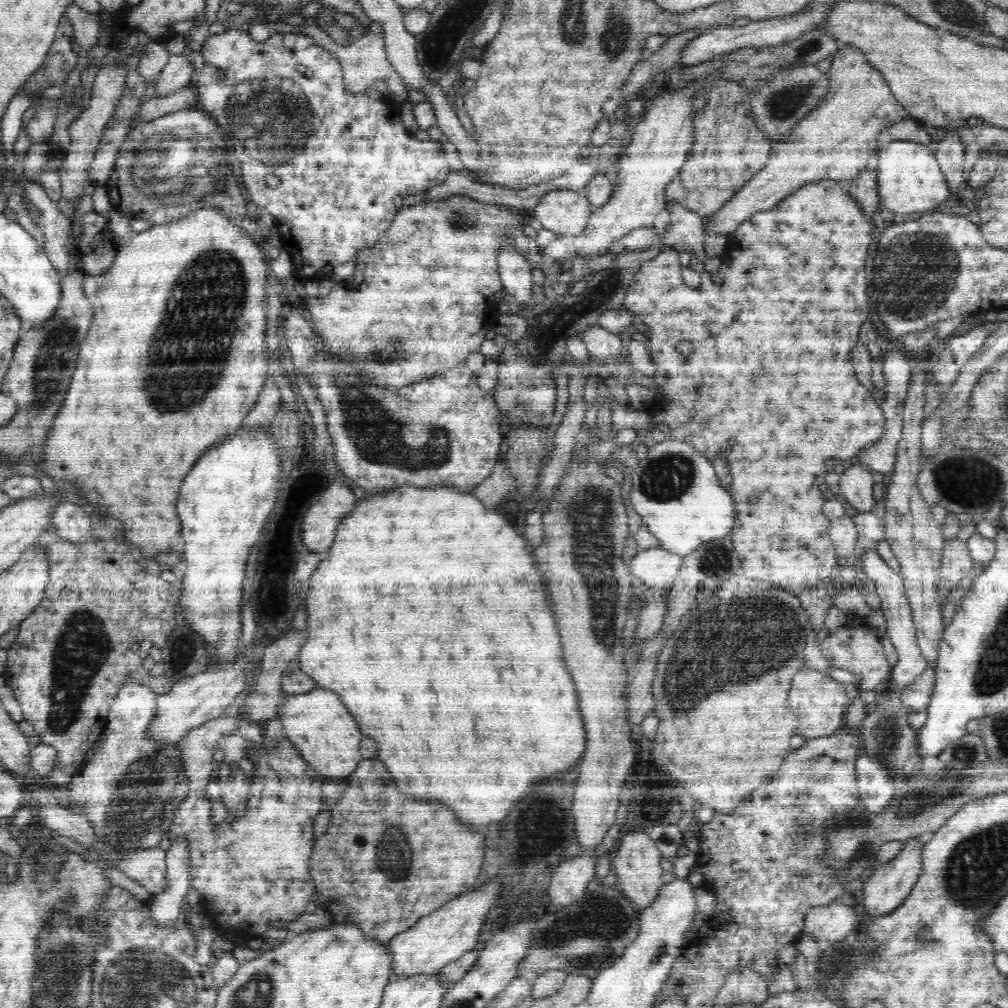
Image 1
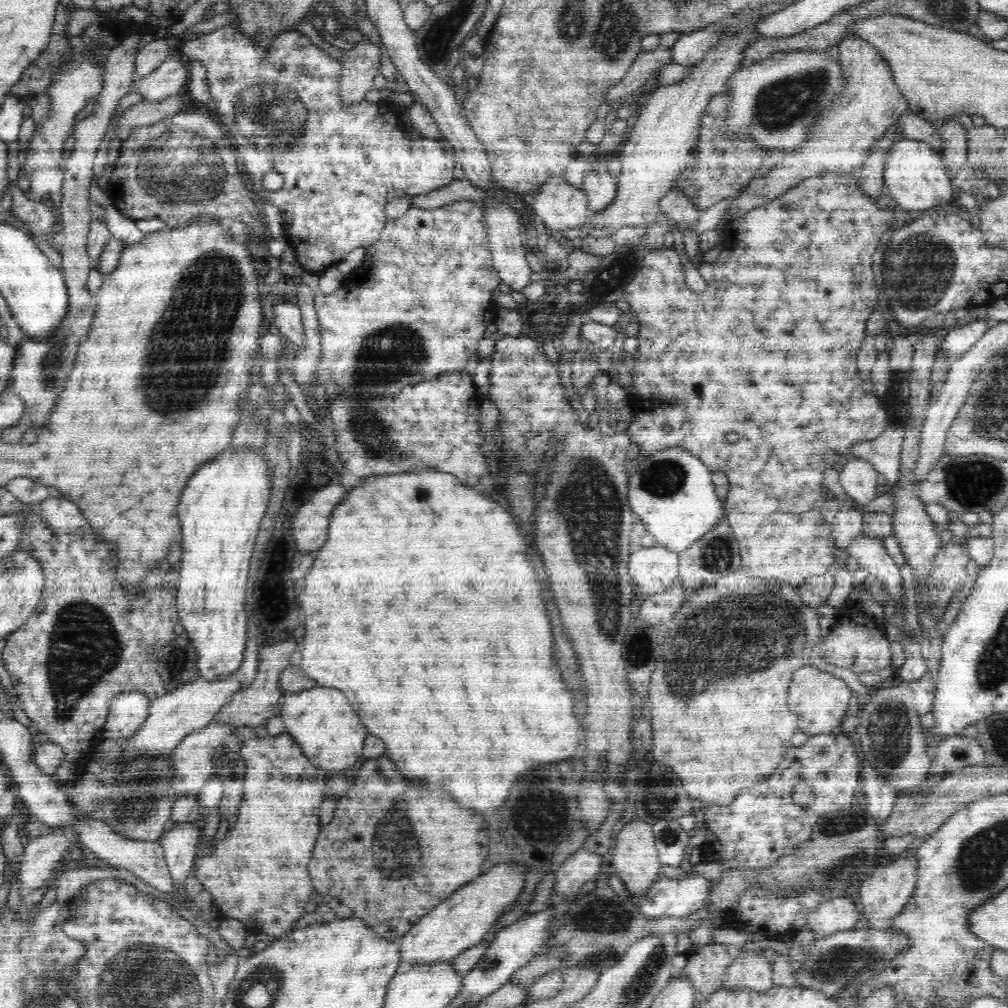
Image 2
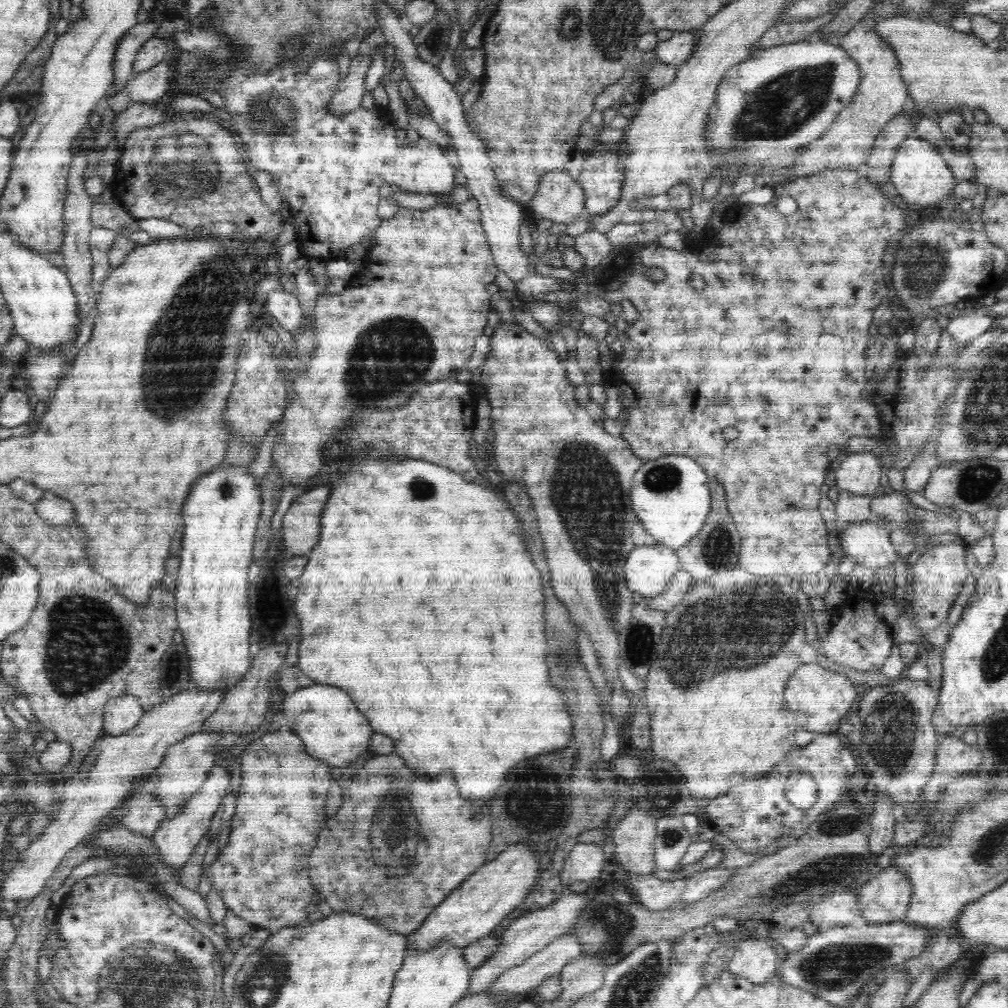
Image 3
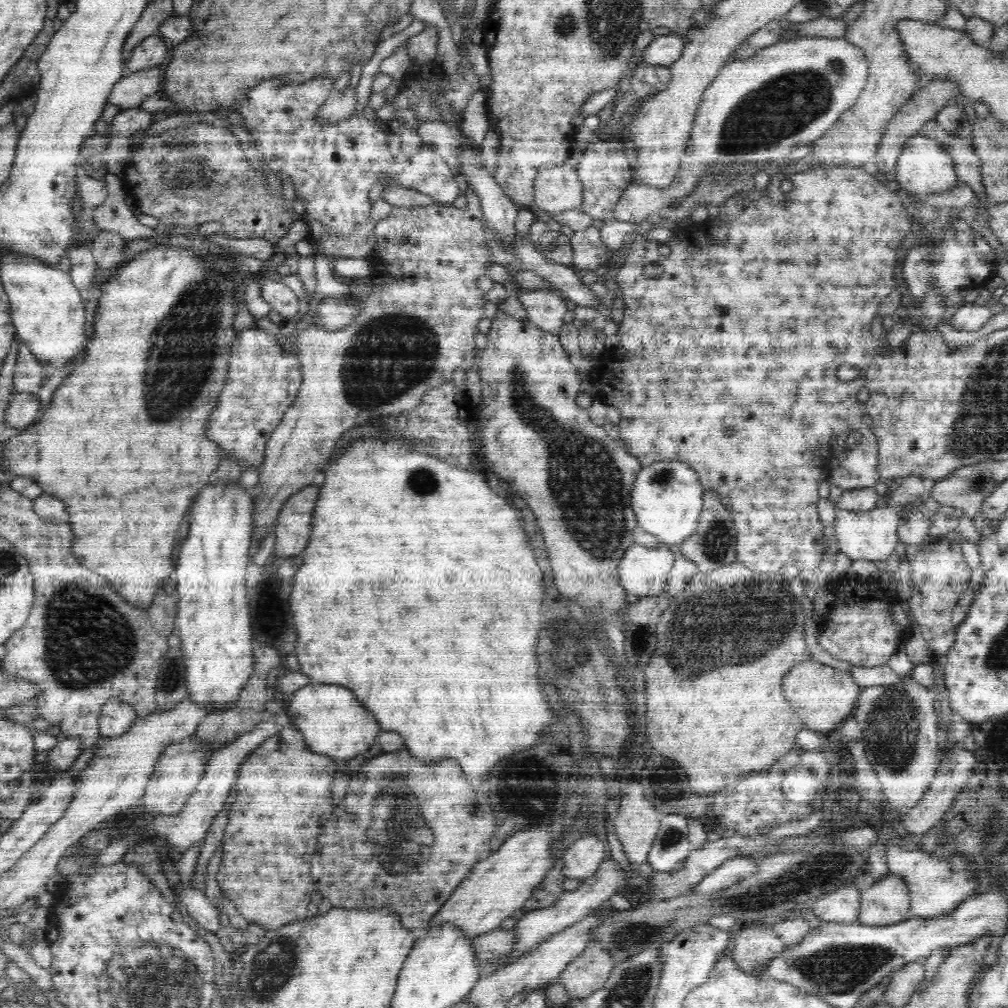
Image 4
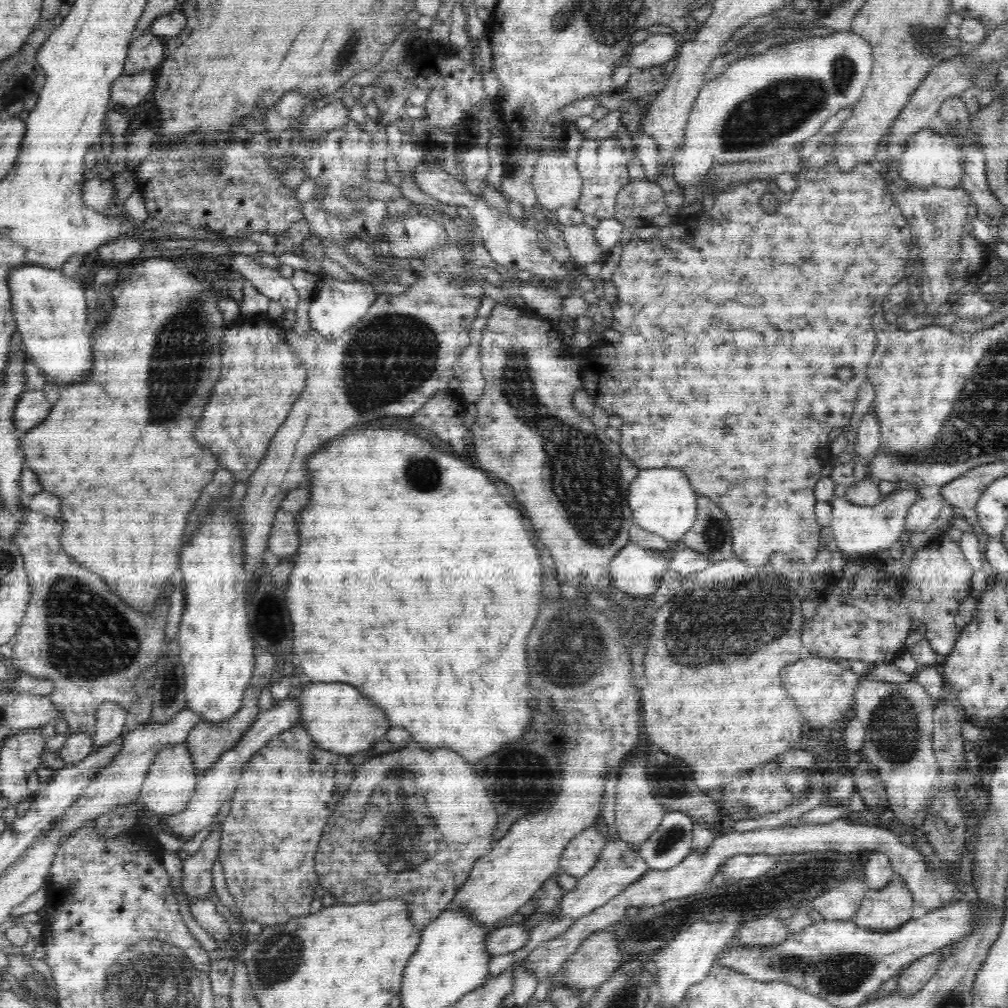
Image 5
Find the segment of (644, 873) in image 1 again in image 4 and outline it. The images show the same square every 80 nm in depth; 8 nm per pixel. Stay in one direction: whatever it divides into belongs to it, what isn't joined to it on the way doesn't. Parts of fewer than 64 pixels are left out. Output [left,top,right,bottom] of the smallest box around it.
[613,774,662,864]

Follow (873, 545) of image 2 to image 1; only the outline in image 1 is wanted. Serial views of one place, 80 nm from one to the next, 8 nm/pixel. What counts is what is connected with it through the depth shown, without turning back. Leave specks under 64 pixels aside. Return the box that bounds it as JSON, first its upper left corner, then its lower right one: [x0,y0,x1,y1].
[859,549,928,693]

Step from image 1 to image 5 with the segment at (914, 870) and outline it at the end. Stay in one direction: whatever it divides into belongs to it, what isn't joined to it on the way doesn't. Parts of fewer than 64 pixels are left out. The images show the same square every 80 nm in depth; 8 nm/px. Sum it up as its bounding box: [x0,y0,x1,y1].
[851,878,912,931]

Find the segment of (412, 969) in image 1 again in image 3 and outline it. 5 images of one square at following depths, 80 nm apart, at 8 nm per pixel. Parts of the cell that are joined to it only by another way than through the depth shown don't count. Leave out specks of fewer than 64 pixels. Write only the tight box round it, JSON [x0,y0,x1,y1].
[407,846,540,952]

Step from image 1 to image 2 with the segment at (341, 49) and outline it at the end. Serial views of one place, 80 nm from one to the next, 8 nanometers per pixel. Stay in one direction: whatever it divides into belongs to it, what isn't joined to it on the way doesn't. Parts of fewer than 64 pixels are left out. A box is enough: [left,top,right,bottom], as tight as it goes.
[340,36,381,103]

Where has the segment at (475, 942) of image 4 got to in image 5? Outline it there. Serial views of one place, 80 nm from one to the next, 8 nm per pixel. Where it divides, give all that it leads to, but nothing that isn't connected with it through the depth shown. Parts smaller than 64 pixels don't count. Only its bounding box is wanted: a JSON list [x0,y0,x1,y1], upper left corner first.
[485,924,530,957]

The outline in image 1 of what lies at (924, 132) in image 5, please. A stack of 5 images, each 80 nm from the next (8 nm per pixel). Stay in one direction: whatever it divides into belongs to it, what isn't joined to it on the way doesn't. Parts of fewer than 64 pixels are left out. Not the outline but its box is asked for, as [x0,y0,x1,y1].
[870,140,950,220]

